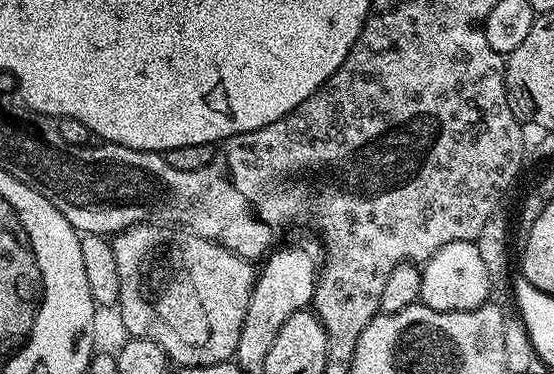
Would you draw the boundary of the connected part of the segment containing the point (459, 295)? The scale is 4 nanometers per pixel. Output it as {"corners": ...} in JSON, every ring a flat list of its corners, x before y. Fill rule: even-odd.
{"corners":[[452,241,421,264,422,280,418,298,428,309,437,311,475,311,491,298,489,271,474,241]]}

